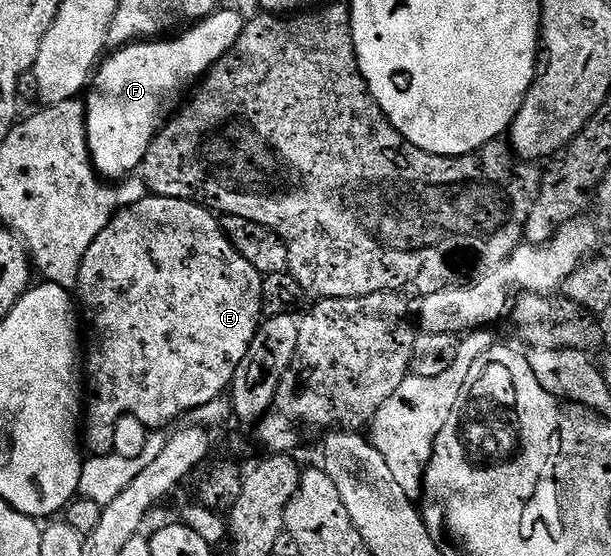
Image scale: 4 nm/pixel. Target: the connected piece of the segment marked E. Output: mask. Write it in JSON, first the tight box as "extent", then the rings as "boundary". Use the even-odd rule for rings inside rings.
{"extent":[76,195,263,455],"boundary":[[[148,195],[144,199],[140,199],[140,203],[130,205],[126,209],[120,209],[115,213],[114,218],[108,223],[108,227],[104,227],[104,231],[100,231],[100,235],[96,235],[94,242],[88,247],[88,251],[84,255],[84,259],[80,263],[80,275],[78,276],[78,288],[76,290],[76,301],[80,306],[81,316],[84,318],[84,449],[87,454],[101,455],[113,450],[114,447],[114,428],[121,417],[135,417],[140,419],[140,423],[144,423],[147,430],[162,431],[177,419],[181,413],[189,414],[191,411],[204,407],[208,403],[212,403],[212,399],[223,396],[234,384],[234,376],[236,375],[236,367],[240,367],[240,363],[244,359],[244,355],[248,355],[248,347],[252,343],[252,339],[256,335],[258,326],[263,320],[261,299],[263,274],[256,271],[256,267],[252,267],[252,263],[248,263],[248,259],[244,259],[244,255],[240,255],[240,251],[236,251],[236,247],[232,247],[232,243],[227,239],[226,232],[222,230],[222,222],[213,212],[205,209],[202,205],[198,205],[194,200],[186,200],[184,198],[164,198]]]}

